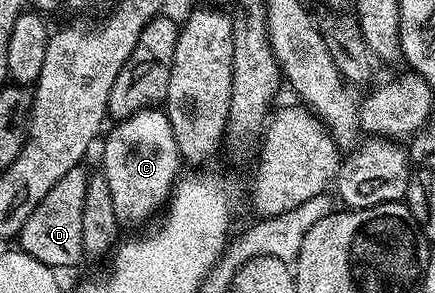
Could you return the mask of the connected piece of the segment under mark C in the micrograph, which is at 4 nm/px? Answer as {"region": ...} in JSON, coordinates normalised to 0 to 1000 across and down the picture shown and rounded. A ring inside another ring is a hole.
{"region":[[[366,365],[338,369],[333,382],[274,413],[264,433],[248,468],[237,468],[234,584],[262,672],[262,730],[278,768],[322,765],[349,734],[356,741],[384,700],[416,597],[414,515],[400,485],[400,444],[386,413],[386,386]]]}

